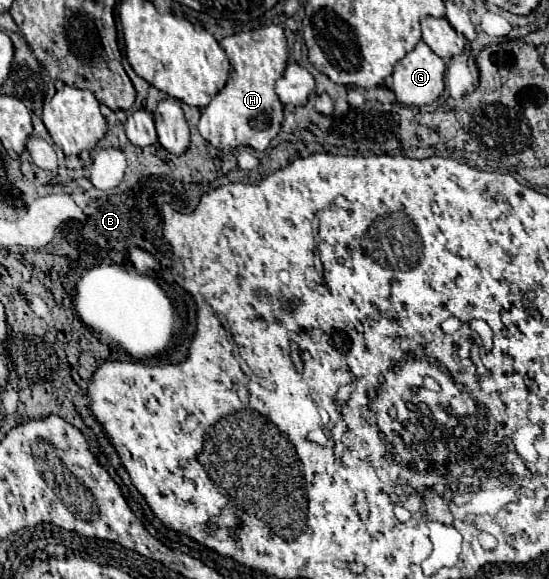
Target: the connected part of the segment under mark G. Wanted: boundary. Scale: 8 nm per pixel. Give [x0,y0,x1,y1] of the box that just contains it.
[391,41,445,105]

